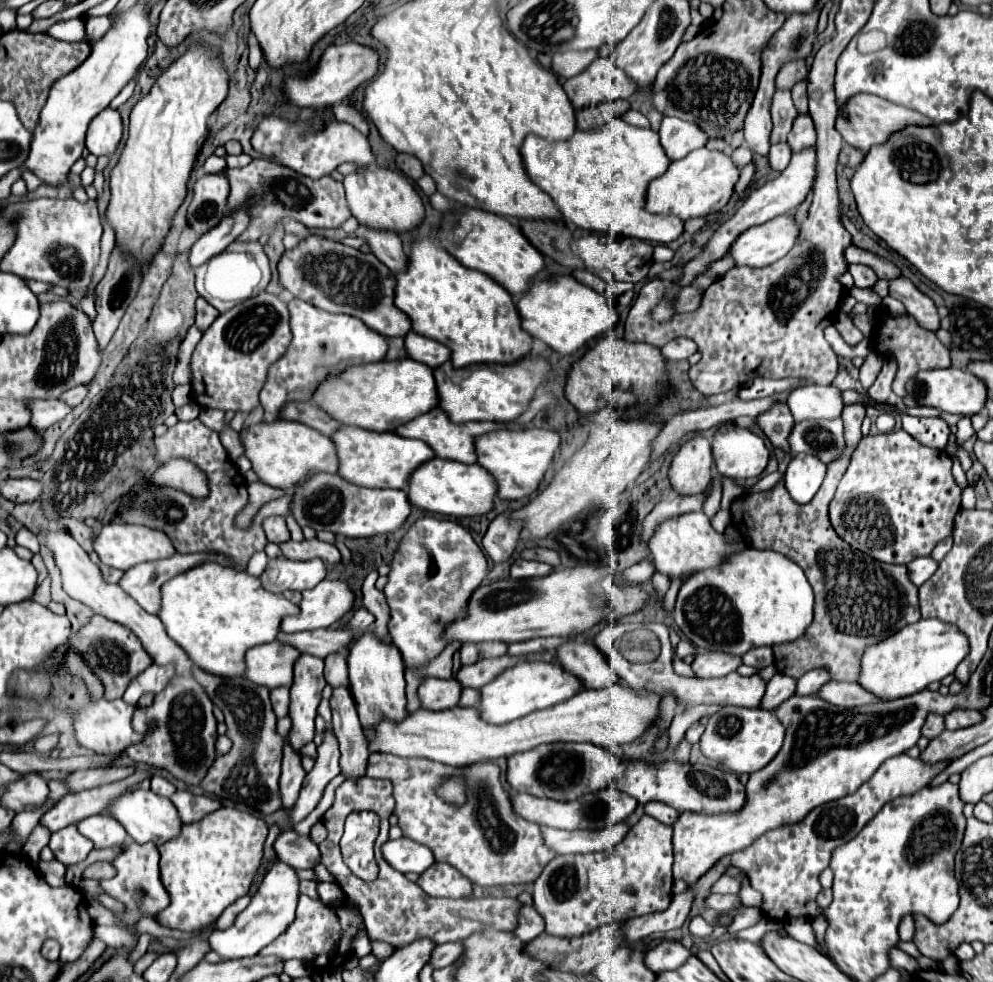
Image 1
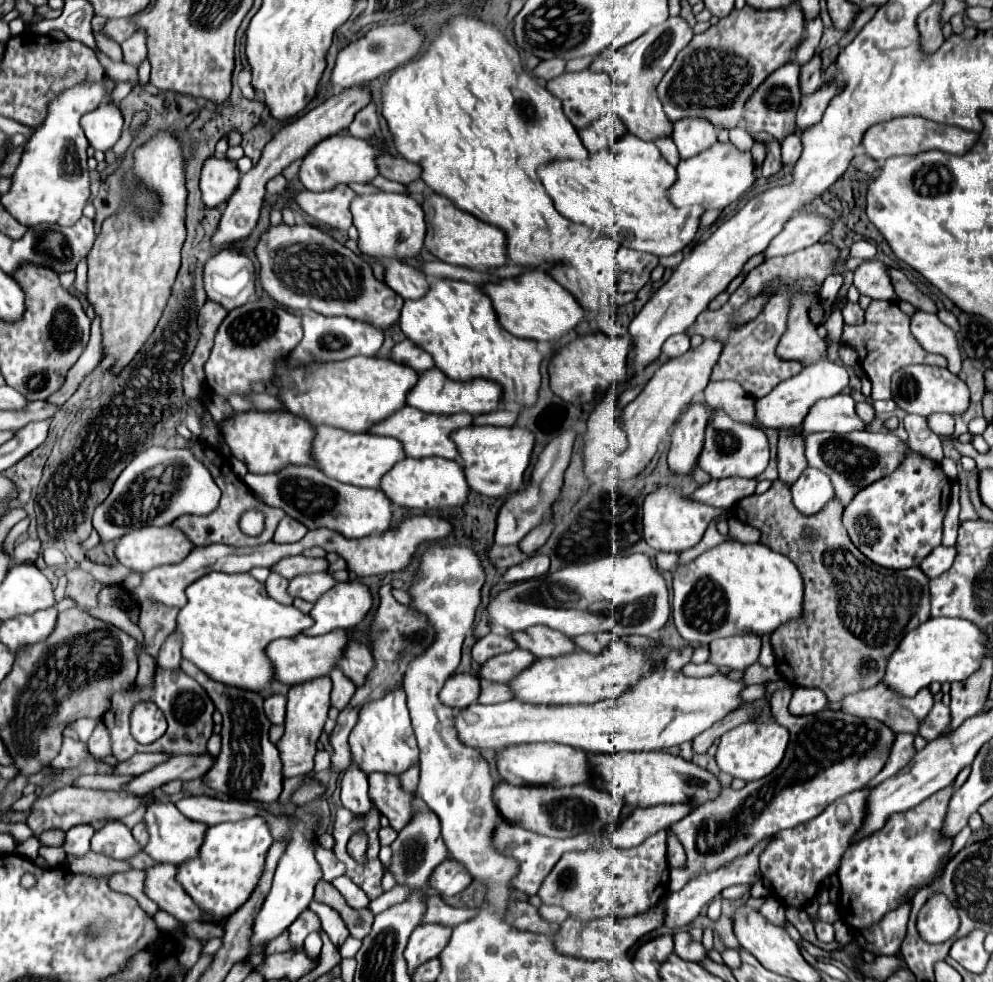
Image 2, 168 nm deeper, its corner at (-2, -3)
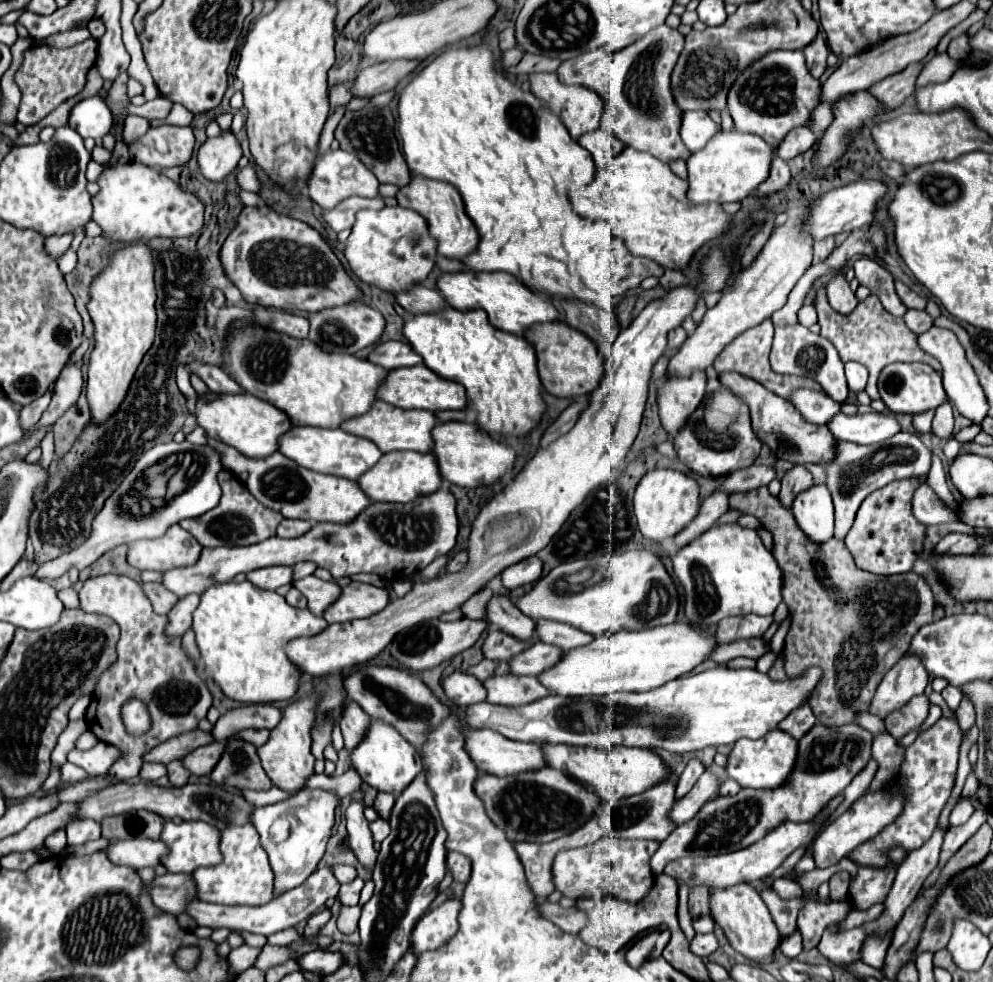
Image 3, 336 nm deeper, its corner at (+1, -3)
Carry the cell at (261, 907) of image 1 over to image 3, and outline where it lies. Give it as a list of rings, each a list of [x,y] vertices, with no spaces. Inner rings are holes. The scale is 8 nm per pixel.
[[[300,790],[296,796],[284,802],[252,808],[250,822],[258,830],[262,846],[268,852],[270,866],[274,870],[274,898],[304,884],[304,880],[308,880],[308,876],[318,868],[318,862],[324,856],[326,842],[334,826],[336,806],[338,800],[330,792]]]

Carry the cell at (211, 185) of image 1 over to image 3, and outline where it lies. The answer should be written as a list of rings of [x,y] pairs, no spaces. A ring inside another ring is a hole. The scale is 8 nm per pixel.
[[[222,132],[218,138],[208,138],[198,150],[198,168],[208,182],[222,184],[234,172],[242,158],[240,144],[232,132]]]

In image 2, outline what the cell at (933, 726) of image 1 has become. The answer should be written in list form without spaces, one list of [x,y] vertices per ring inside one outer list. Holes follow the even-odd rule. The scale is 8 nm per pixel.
[[[879,682],[875,688],[869,688],[869,690],[863,690],[863,692],[857,692],[857,694],[843,698],[843,710],[845,712],[859,716],[859,718],[879,720],[879,722],[887,724],[893,732],[911,732],[911,734],[917,734],[919,722],[929,714],[931,706],[933,706],[933,694],[929,692],[929,688],[919,690],[913,698],[903,698],[903,696],[895,694],[883,682]]]

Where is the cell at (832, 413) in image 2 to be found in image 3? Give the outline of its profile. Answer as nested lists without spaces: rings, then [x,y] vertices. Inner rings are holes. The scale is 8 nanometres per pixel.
[[[838,412],[826,426],[830,428],[832,436],[836,436],[836,440],[848,440],[856,444],[876,444],[894,436],[900,430],[898,422],[892,416],[878,412],[854,416]]]

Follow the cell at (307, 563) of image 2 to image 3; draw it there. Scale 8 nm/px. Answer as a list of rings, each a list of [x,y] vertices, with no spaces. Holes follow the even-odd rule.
[[[268,566],[248,572],[248,580],[258,588],[276,590],[278,586],[292,584],[292,566]]]

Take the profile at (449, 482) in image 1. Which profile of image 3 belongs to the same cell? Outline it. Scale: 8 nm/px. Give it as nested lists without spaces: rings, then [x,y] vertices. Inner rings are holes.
[[[386,452],[378,464],[372,468],[372,472],[366,472],[358,480],[360,488],[372,498],[374,502],[412,502],[420,496],[428,496],[432,492],[438,492],[444,488],[444,478],[438,468],[438,462],[434,454],[422,454],[422,452]]]

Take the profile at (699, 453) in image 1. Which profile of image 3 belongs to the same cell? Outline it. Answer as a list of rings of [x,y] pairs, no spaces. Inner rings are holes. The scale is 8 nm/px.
[[[694,372],[686,380],[666,380],[658,386],[660,420],[668,436],[676,436],[684,428],[686,418],[702,404],[706,396],[706,374]]]

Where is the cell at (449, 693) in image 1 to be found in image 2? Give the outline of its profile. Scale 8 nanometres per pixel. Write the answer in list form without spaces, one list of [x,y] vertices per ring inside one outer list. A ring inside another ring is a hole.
[[[453,674],[439,692],[439,698],[451,708],[467,708],[479,698],[479,678],[473,674]]]

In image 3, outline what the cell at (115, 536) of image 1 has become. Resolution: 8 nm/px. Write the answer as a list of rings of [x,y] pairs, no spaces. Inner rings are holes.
[[[170,526],[162,538],[136,540],[128,546],[128,564],[138,570],[166,572],[178,566],[190,566],[198,560],[202,546],[184,528]]]

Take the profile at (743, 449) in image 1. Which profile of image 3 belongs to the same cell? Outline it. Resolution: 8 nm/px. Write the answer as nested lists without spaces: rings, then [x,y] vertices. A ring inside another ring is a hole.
[[[728,390],[708,394],[702,412],[698,410],[688,418],[688,424],[680,434],[674,436],[674,446],[680,462],[684,462],[692,472],[700,476],[726,476],[734,470],[748,468],[760,456],[760,440],[752,432],[750,414],[746,404]]]

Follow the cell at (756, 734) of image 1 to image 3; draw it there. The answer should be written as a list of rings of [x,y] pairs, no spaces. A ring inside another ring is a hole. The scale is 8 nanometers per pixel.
[[[780,728],[768,732],[764,740],[736,740],[728,754],[726,774],[736,780],[742,788],[776,788],[786,782],[796,760],[796,738],[788,736]]]

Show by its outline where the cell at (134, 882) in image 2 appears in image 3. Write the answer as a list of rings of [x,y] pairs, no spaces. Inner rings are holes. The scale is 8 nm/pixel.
[[[164,874],[156,876],[152,882],[144,882],[146,890],[156,908],[168,914],[184,912],[188,900],[196,896],[196,888],[188,874]]]

